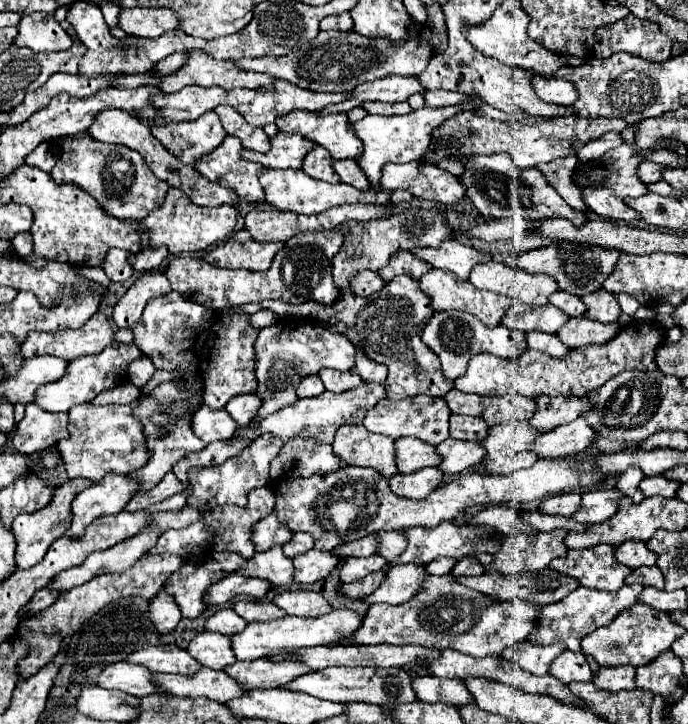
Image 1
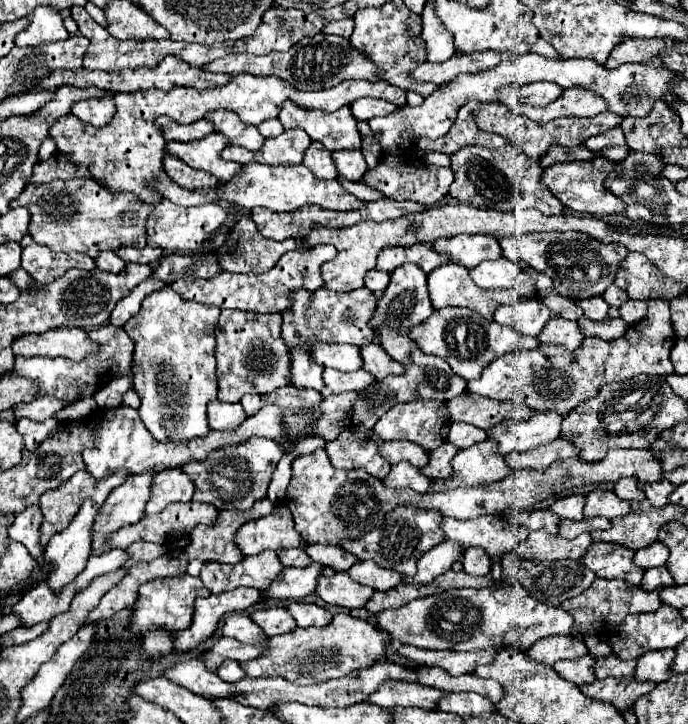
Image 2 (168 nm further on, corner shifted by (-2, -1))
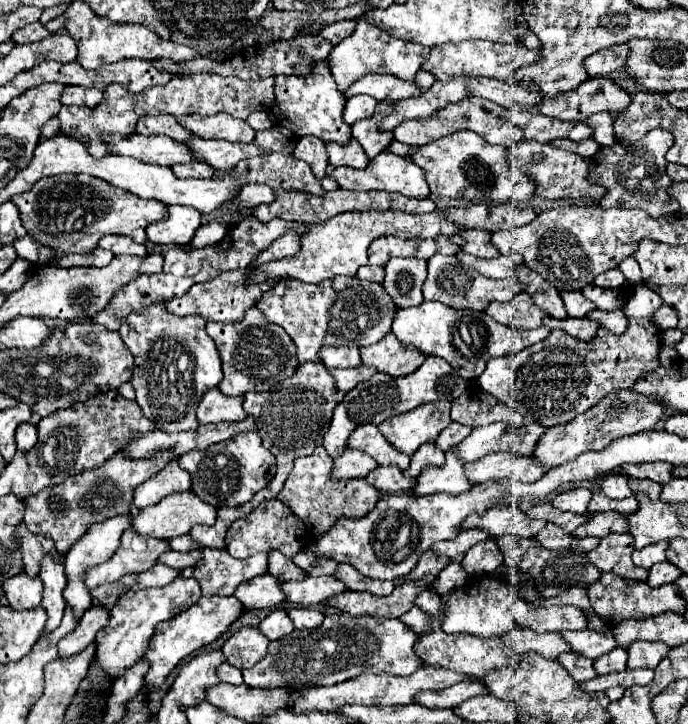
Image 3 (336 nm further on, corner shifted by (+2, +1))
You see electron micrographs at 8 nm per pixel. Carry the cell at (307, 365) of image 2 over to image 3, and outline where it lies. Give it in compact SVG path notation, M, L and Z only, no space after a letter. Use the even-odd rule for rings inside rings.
M335 276L329 280L323 280L319 284L307 284L301 280L279 280L273 288L269 288L261 300L257 302L257 308L263 312L265 320L279 324L285 328L285 332L291 336L291 340L297 346L297 360L299 364L303 362L319 362L319 348L321 346L343 346L343 344L357 344L357 346L367 346L373 342L379 342L389 330L391 322L395 318L397 306L391 300L391 296L385 292L381 284L361 280L357 276Z

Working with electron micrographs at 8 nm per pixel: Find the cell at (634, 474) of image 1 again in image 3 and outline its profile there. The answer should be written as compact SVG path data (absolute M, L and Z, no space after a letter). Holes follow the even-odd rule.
M609 474L601 480L601 492L607 496L607 498L629 498L633 492L629 492L629 486L627 486L627 476L625 474Z

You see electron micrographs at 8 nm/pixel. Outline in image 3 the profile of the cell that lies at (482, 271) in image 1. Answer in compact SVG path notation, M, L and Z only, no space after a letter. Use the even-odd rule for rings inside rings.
M459 252L457 258L459 258L461 262L465 262L465 264L469 264L469 266L477 268L477 272L481 272L481 274L485 274L485 276L489 276L489 278L495 278L495 280L509 278L509 276L515 272L515 268L517 268L519 264L523 264L521 256L517 256L517 254L509 254L509 256L499 254L497 258L487 260L487 258L477 258L477 256L469 256L469 254L465 254L465 252Z

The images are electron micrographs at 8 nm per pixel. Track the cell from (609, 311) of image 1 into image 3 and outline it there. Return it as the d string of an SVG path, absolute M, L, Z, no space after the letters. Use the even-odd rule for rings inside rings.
M561 292L569 316L587 316L593 310L593 302L585 300L581 292Z

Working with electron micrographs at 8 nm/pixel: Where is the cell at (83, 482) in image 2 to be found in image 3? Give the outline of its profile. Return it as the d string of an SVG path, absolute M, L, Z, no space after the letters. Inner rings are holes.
M165 450L143 460L131 460L131 458L125 458L121 452L117 452L99 468L69 476L63 484L45 488L37 496L29 496L25 500L27 504L25 526L33 534L43 534L51 538L55 542L55 548L61 554L65 554L87 532L91 524L97 524L101 520L107 520L119 514L129 514L135 488L143 484L145 480L149 480L155 472L159 472L171 458L173 458L171 452L165 452Z

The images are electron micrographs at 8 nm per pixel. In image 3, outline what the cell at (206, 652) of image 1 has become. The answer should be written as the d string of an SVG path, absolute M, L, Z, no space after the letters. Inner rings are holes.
M223 662L223 664L217 666L217 676L219 676L221 682L227 682L227 684L235 684L235 686L241 686L243 684L241 670L239 668L233 668L227 662Z

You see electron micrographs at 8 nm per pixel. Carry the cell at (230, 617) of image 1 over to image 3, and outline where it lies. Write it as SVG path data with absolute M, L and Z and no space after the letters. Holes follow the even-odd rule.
M241 628L225 642L223 656L225 662L233 664L239 670L245 670L265 658L267 646L269 640L259 632L259 628Z

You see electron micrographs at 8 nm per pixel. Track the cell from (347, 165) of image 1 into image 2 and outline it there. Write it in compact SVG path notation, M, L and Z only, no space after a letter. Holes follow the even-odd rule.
M359 150L333 152L333 162L337 166L339 176L343 176L349 182L359 182L367 172L365 158L363 158L363 154Z

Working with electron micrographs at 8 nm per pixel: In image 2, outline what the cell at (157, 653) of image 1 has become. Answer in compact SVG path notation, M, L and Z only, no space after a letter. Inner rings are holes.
M201 658L181 660L169 668L165 668L163 676L177 686L191 690L193 694L201 694L205 698L227 698L233 694L233 686L223 682L215 672L205 668Z

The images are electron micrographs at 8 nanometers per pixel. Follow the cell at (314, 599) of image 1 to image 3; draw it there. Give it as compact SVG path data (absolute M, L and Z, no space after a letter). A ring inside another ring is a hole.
M291 608L287 610L289 618L293 620L297 630L305 630L305 628L317 628L323 622L323 612L313 610L313 608Z

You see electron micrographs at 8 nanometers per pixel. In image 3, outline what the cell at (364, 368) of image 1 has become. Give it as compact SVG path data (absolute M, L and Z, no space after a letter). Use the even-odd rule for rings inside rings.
M389 332L377 344L361 348L361 358L365 366L375 366L379 372L399 378L415 372L425 362L427 356L411 344L409 346L401 344L395 338L395 334Z

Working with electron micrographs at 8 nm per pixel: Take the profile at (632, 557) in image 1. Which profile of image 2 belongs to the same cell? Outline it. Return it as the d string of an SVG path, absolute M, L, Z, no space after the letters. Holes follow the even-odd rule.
M653 542L651 546L647 546L647 548L635 552L633 564L639 566L639 568L643 568L643 570L653 568L653 566L665 566L667 556L669 556L669 550L667 550L663 544Z

